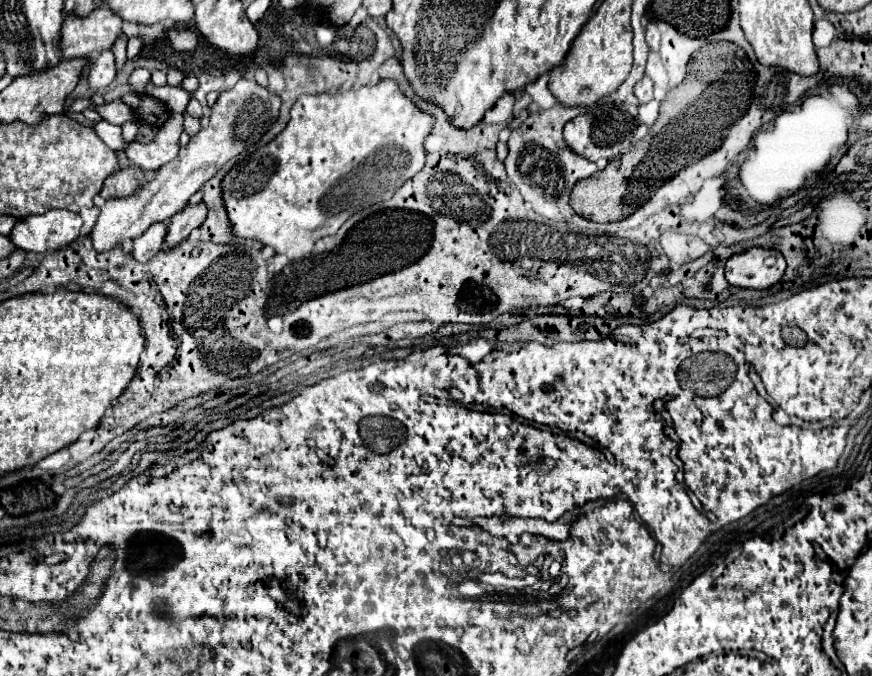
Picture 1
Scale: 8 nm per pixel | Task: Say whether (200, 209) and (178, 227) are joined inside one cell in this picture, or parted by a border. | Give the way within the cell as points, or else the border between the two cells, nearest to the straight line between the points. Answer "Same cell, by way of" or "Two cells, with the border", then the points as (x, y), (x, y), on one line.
Same cell, by way of (177, 225)

